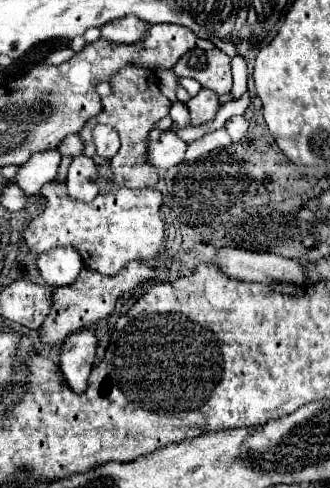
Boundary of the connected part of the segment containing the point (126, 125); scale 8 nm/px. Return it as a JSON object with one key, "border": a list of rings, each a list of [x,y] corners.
{"border":[[[126,66],[112,78],[110,84],[112,84],[112,94],[108,98],[102,98],[102,112],[98,116],[90,118],[80,132],[80,136],[86,142],[84,150],[96,150],[94,142],[90,142],[92,138],[88,138],[88,134],[94,130],[96,124],[108,124],[120,134],[120,140],[122,140],[120,152],[110,162],[114,178],[112,178],[112,182],[104,180],[104,178],[98,178],[98,186],[100,186],[102,192],[110,190],[110,188],[156,186],[158,184],[158,168],[154,168],[146,162],[146,142],[148,142],[148,132],[152,130],[152,126],[156,122],[160,122],[164,116],[168,116],[172,102],[166,96],[162,96],[152,70]]]}

